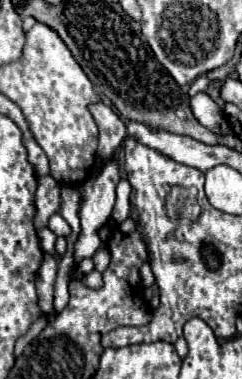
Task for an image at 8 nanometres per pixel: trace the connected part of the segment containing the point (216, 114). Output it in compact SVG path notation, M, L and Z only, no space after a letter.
M199 92L191 98L191 110L195 114L195 118L205 126L209 128L211 132L215 134L221 134L221 120L225 118L223 112L219 110L219 106L205 94L205 92Z

